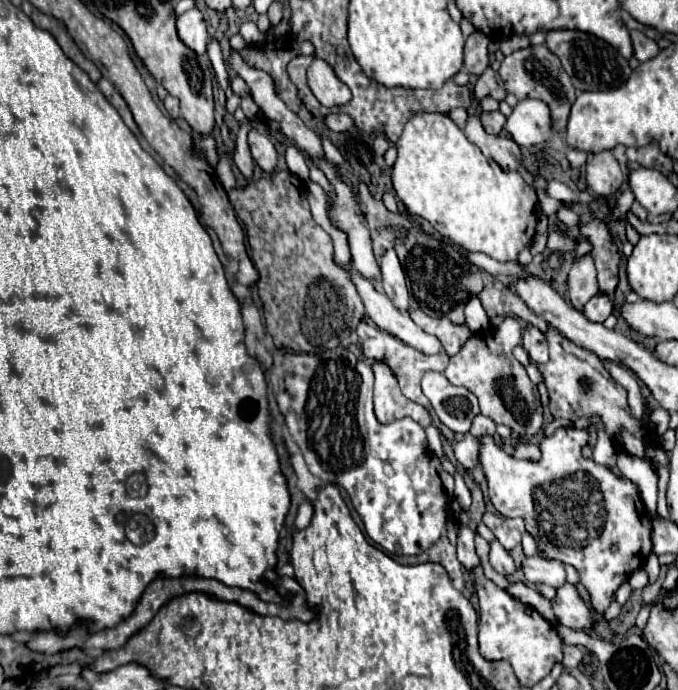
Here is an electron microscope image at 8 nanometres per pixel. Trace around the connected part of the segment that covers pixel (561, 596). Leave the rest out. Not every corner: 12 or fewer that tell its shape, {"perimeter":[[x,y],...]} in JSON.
{"perimeter":[[571,584],[557,588],[551,606],[559,624],[575,630],[593,622],[591,608]]}

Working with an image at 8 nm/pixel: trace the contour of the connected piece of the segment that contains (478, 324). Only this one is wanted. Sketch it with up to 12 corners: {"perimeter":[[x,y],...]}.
{"perimeter":[[477,298],[465,306],[467,326],[481,332],[489,326],[489,318]]}

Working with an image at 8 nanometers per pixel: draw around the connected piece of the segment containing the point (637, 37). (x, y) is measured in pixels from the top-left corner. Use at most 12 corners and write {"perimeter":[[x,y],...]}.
{"perimeter":[[631,30],[635,58],[647,62],[659,46],[643,32]]}

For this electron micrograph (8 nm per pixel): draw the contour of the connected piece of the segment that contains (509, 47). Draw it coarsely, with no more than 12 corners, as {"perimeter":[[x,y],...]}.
{"perimeter":[[512,35],[500,41],[503,54],[527,48],[526,35]]}

